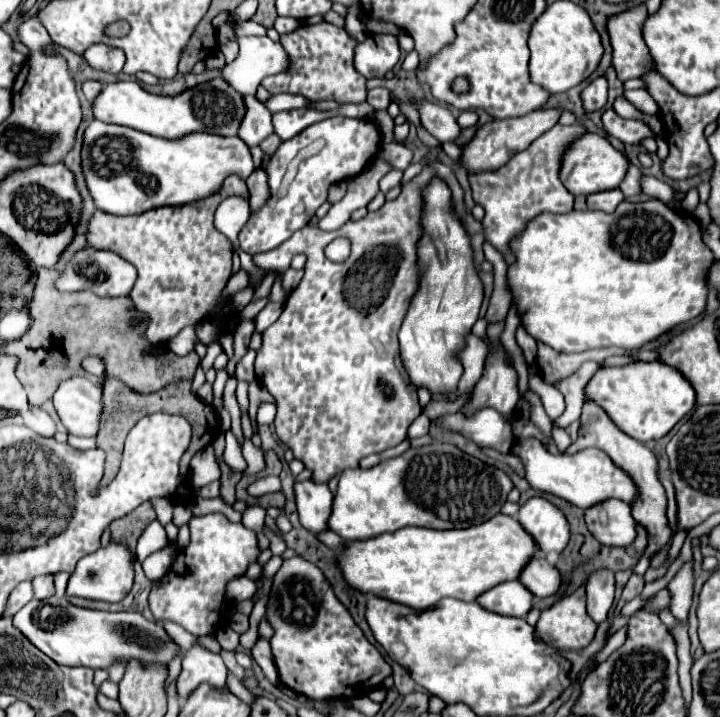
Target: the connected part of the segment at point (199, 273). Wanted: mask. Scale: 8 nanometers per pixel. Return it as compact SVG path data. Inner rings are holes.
M228 176L220 192L190 206L164 206L136 216L112 216L96 210L90 220L90 246L116 252L138 270L138 282L130 292L130 298L136 310L148 316L148 330L144 332L148 344L170 342L186 326L198 326L206 320L218 320L220 326L224 326L226 320L226 332L236 330L238 322L228 320L234 318L236 312L228 302L222 302L222 290L232 274L232 244L214 228L214 212L224 196L250 198L248 188L240 178Z

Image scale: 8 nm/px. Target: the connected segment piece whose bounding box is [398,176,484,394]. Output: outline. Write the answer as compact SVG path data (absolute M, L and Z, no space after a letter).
M434 176L428 180L428 184L422 188L422 198L422 236L416 244L420 278L416 294L408 306L408 314L400 326L398 340L412 384L426 386L432 390L432 394L444 394L454 390L462 376L462 366L456 362L454 354L460 350L460 346L464 346L462 336L472 330L474 322L478 320L484 300L484 286L474 268L470 236L452 208L452 192L444 178Z

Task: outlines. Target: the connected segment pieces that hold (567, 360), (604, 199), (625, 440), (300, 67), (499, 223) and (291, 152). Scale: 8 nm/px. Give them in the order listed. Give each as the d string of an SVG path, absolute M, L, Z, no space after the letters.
M538 342L538 356L536 356L536 368L542 374L542 380L550 386L556 386L564 378L572 376L576 368L580 368L584 362L594 360L600 366L604 366L604 360L608 356L630 356L634 352L620 350L620 348L604 348L604 350L588 350L582 354L560 354L554 348L550 348L544 342Z
M618 188L606 190L606 192L596 192L596 194L588 196L588 208L590 210L602 210L602 212L614 212L622 200L624 200L624 196Z
M584 402L580 422L582 422L582 426L580 426L580 432L578 432L578 440L572 442L572 446L566 450L566 454L580 452L580 450L584 450L588 446L600 448L600 450L604 450L616 462L616 466L624 468L636 480L636 484L638 484L640 498L632 504L632 516L636 518L638 524L644 524L648 528L650 544L648 544L646 554L636 564L634 572L636 574L644 574L648 570L650 554L660 550L670 540L670 536L672 536L672 532L668 528L668 520L666 520L666 494L664 494L664 486L662 486L660 476L658 476L658 460L656 460L656 456L652 454L650 448L646 448L638 440L634 440L628 434L624 434L618 426L614 426L614 422L608 420L608 414L604 414L604 410L600 410L600 406L596 406L596 402Z
M328 22L316 26L300 26L294 32L282 34L280 42L290 56L290 68L284 74L274 74L264 78L262 86L270 94L280 94L284 90L304 90L304 96L312 102L336 100L342 104L364 102L367 98L367 79L354 68L354 46L356 42L344 32Z
M582 124L572 126L556 126L558 130L552 134L542 134L536 138L524 152L514 154L502 168L474 172L468 176L474 202L486 210L482 220L486 240L504 256L508 266L514 264L514 254L510 250L512 238L524 232L528 222L542 212L570 212L574 206L574 196L560 182L560 162L562 154L572 146L572 142L584 136L588 130Z
M326 118L280 144L274 152L266 174L270 186L270 200L256 214L250 216L240 232L240 250L248 254L268 252L280 246L296 230L308 224L316 210L326 202L328 188L354 174L360 174L368 160L378 152L380 134L372 120L358 118Z

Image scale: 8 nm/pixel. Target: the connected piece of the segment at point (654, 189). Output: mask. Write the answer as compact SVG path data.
M644 176L642 188L644 188L644 194L648 194L648 196L652 196L652 198L658 198L658 200L662 200L664 204L676 200L676 190L674 190L670 184L666 184L666 182L658 180L658 178Z

